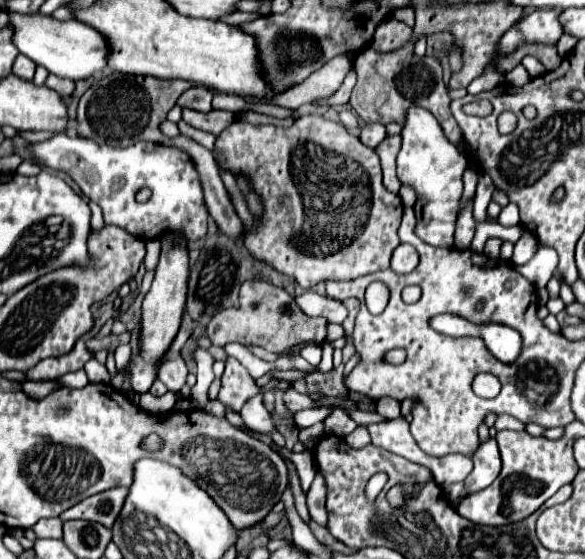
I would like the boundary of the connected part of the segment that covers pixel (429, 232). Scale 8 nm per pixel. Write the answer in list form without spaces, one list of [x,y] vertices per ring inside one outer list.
[[[411,107],[407,111],[407,123],[401,135],[403,145],[397,157],[397,177],[417,193],[415,235],[433,247],[453,247],[455,207],[459,207],[459,195],[463,193],[461,175],[467,169],[467,155],[445,139],[437,119],[423,107]]]

